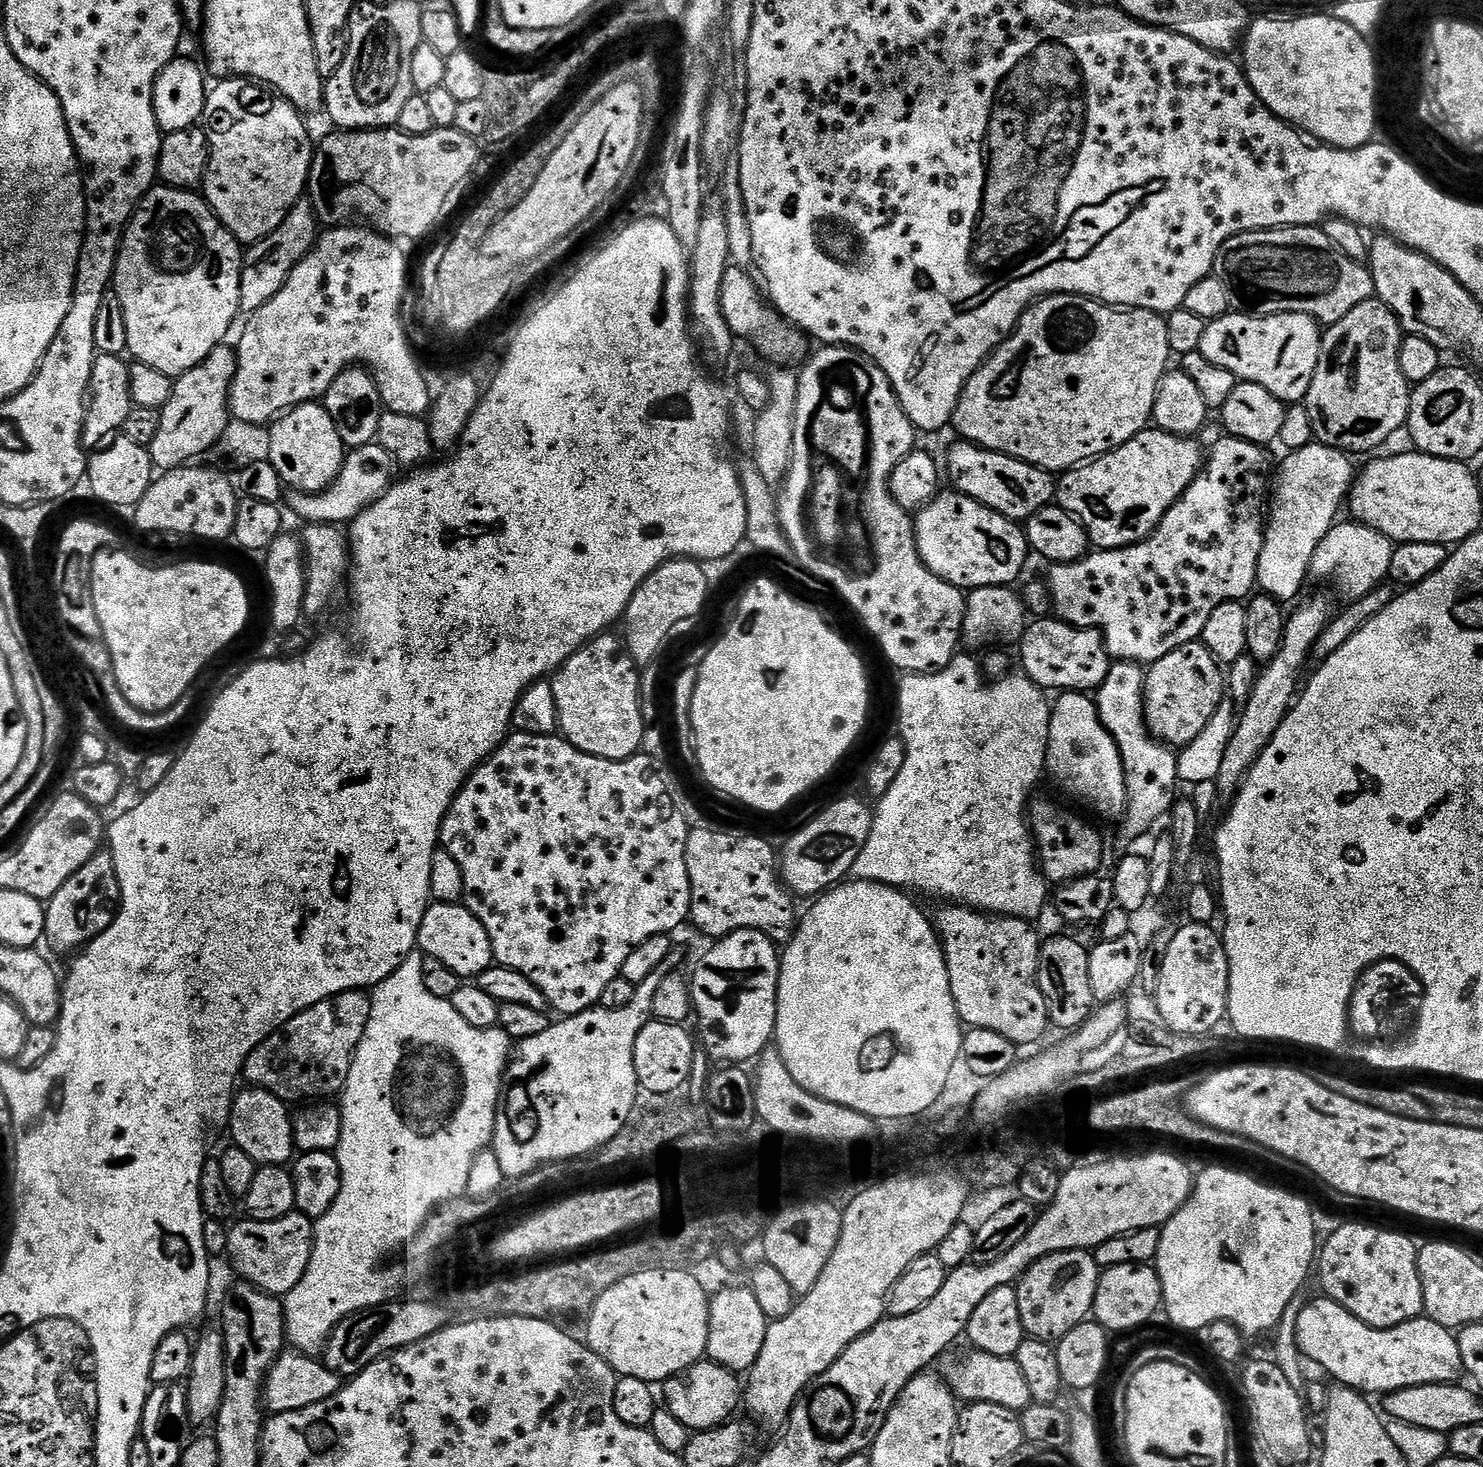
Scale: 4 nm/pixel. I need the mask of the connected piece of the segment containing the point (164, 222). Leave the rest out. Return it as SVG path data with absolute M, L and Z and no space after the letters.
M156 186L144 195L143 200L136 205L136 212L132 215L132 221L124 232L124 240L120 243L120 253L116 263L116 275L114 277L114 295L118 302L122 302L122 314L126 314L126 338L128 339L128 352L136 355L135 359L146 366L154 366L154 370L162 370L162 374L173 378L179 378L185 372L190 371L198 362L210 354L218 345L225 343L229 338L228 331L232 328L236 316L241 315L240 311L240 262L242 259L242 245L223 224L219 218L212 213L207 200L203 195L195 191L183 188L167 186Z

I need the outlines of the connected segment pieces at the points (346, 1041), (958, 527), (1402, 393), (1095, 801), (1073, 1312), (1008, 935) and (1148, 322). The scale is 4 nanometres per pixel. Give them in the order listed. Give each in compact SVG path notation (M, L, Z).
M367 991L343 992L302 1010L246 1058L243 1079L253 1088L265 1088L279 1100L316 1102L343 1093L358 1042L370 1022L372 997Z
M955 490L941 491L940 495L935 496L934 499L925 506L925 508L921 508L919 512L915 513L914 523L916 525L916 549L922 558L922 562L929 570L931 570L931 572L933 572L933 574L935 574L935 576L940 576L946 582L950 582L955 588L961 590L973 590L975 588L982 587L1012 586L1016 584L1014 583L1016 579L1021 579L1023 564L1026 562L1026 558L1030 551L1025 529L1021 527L1017 521L1007 520L1007 518L1005 518L1002 514L998 514L994 510L990 510L986 506L982 506L974 498L964 496Z
M1379 298L1354 306L1346 318L1331 325L1321 335L1318 366L1310 382L1310 390L1302 401L1306 414L1310 414L1313 437L1319 443L1349 454L1372 452L1382 447L1399 428L1401 431L1407 425L1412 397L1409 382L1402 374L1400 365L1401 339L1402 329L1398 318Z
M1065 692L1059 699L1060 701L1055 701L1050 722L1047 775L1052 775L1070 795L1077 796L1086 807L1093 808L1098 815L1123 817L1128 806L1128 791L1122 758L1114 738L1104 729L1100 716L1096 713L1095 699L1083 692Z
M1070 1250L1050 1254L1042 1258L1015 1285L1018 1294L1018 1314L1022 1314L1022 1326L1033 1340L1058 1342L1074 1326L1085 1323L1096 1307L1096 1291L1101 1268L1096 1265L1091 1251Z
M944 906L937 916L934 916L934 927L939 935L940 943L944 946L944 957L946 958L946 966L950 974L950 990L954 994L954 1002L956 1003L956 1012L960 1015L961 1021L968 1028L985 1028L986 1030L994 1030L994 1034L1002 1034L1002 1038L1012 1041L1017 1046L1023 1044L1032 1044L1035 1040L1040 1040L1044 1036L1044 1031L1050 1028L1048 1011L1046 1010L1046 998L1042 998L1042 990L1040 989L1040 946L1041 937L1036 937L1036 932L1032 929L1033 925L1027 920L1019 920L1013 916L993 916L983 912L977 912L975 908L966 908L963 906Z
M1053 294L1041 296L1020 315L1016 330L981 364L979 370L966 382L960 395L956 412L952 416L952 424L961 432L965 441L979 444L991 452L1000 452L1004 456L1012 456L1016 460L1025 460L1035 468L1044 468L1053 474L1063 474L1087 461L1095 460L1122 447L1130 438L1145 431L1152 420L1154 398L1158 394L1160 379L1169 371L1168 359L1173 355L1170 350L1170 338L1166 338L1166 319L1161 313L1151 312L1145 308L1118 308L1111 304L1101 304L1099 300L1091 300L1089 296L1079 294Z

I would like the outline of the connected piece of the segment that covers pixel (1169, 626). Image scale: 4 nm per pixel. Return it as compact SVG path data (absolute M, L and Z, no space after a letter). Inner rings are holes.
M1221 435L1221 440L1206 452L1206 463L1194 478L1194 482L1180 496L1174 506L1160 520L1160 525L1153 530L1142 542L1131 544L1125 548L1105 548L1089 551L1088 555L1069 564L1053 563L1046 573L1046 583L1052 595L1052 607L1055 615L1066 624L1073 624L1075 628L1094 628L1104 637L1104 644L1108 648L1109 657L1116 662L1131 662L1141 666L1150 666L1158 658L1166 658L1170 650L1178 650L1182 646L1200 640L1202 630L1206 626L1206 618L1231 600L1240 602L1253 595L1257 587L1258 558L1262 554L1264 541L1264 525L1266 523L1266 497L1270 492L1270 473L1274 468L1274 460L1268 457L1269 449L1263 444L1239 440L1236 436Z

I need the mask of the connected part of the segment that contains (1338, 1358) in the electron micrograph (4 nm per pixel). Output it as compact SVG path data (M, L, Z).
M1319 1298L1320 1300L1309 1299L1305 1308L1302 1310L1298 1317L1297 1322L1297 1345L1300 1348L1301 1357L1305 1361L1313 1360L1318 1367L1324 1372L1329 1372L1330 1375L1336 1379L1337 1385L1353 1388L1355 1392L1361 1394L1369 1394L1368 1392L1380 1392L1379 1394L1387 1394L1390 1392L1397 1392L1403 1388L1409 1388L1410 1386L1422 1386L1423 1384L1450 1384L1457 1379L1456 1375L1461 1375L1462 1369L1460 1366L1460 1355L1458 1354L1458 1342L1455 1335L1449 1329L1438 1326L1438 1322L1427 1318L1421 1318L1419 1320L1411 1320L1405 1324L1399 1324L1397 1328L1372 1328L1366 1322L1362 1322L1358 1318L1354 1318L1354 1314L1350 1314L1350 1310L1346 1310L1338 1302L1327 1298Z

